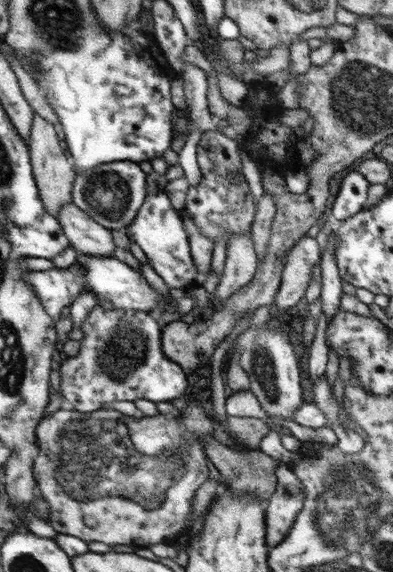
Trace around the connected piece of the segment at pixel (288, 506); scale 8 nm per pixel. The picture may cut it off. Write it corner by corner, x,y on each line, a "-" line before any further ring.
281,464
276,474
278,482
267,502
268,544
274,548
286,538
305,499
302,485
289,466

